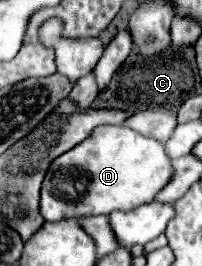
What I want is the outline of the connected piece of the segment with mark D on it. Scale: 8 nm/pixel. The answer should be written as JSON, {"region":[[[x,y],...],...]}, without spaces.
{"region":[[[98,126],[86,140],[82,140],[82,144],[76,144],[72,150],[58,156],[50,164],[42,182],[40,212],[48,222],[56,222],[62,218],[82,218],[92,214],[110,214],[114,210],[128,212],[154,200],[154,196],[166,186],[170,176],[172,164],[164,152],[164,144],[154,138],[142,136],[126,126]]]}

